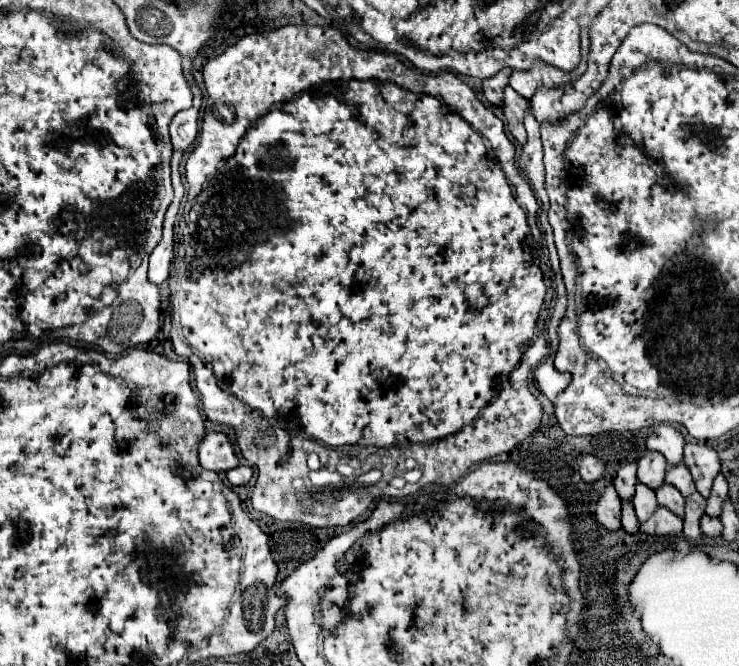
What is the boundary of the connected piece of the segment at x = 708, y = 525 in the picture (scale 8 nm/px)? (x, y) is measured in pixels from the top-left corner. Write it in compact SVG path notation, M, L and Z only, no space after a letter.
M701 516L701 530L705 536L719 536L723 530L723 524L719 518L711 518L711 516Z

